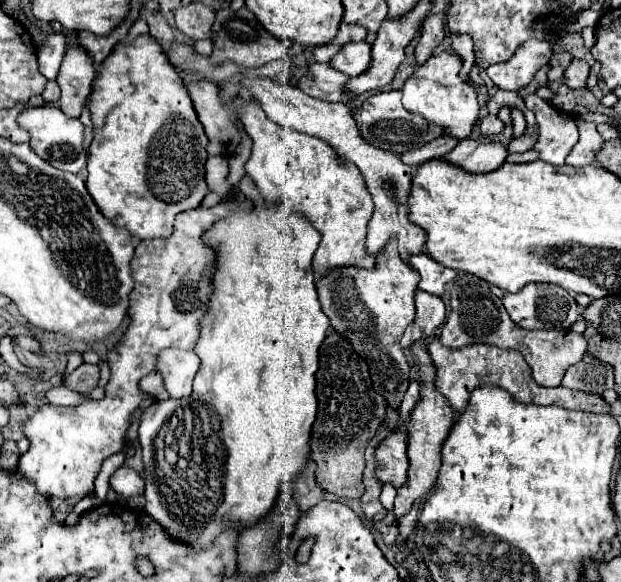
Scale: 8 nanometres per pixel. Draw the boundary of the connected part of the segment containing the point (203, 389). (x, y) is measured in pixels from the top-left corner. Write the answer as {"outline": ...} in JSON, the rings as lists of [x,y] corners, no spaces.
{"outline":[[[274,203],[264,207],[250,207],[250,209],[234,209],[228,217],[214,223],[210,231],[202,235],[202,241],[214,251],[216,255],[216,273],[212,275],[212,295],[208,303],[208,311],[200,321],[200,337],[196,341],[194,353],[200,357],[200,369],[194,379],[194,391],[186,399],[168,399],[156,401],[142,413],[140,421],[140,445],[144,451],[144,481],[146,481],[146,513],[152,515],[174,539],[194,543],[200,547],[208,547],[228,525],[228,521],[240,521],[242,527],[254,525],[266,511],[272,509],[280,491],[294,481],[306,465],[306,455],[310,453],[310,427],[316,415],[316,379],[314,373],[318,369],[318,349],[324,341],[324,335],[330,327],[328,317],[324,315],[316,287],[314,287],[314,271],[312,271],[312,257],[320,243],[318,229],[300,213],[292,213],[290,209]]]}

